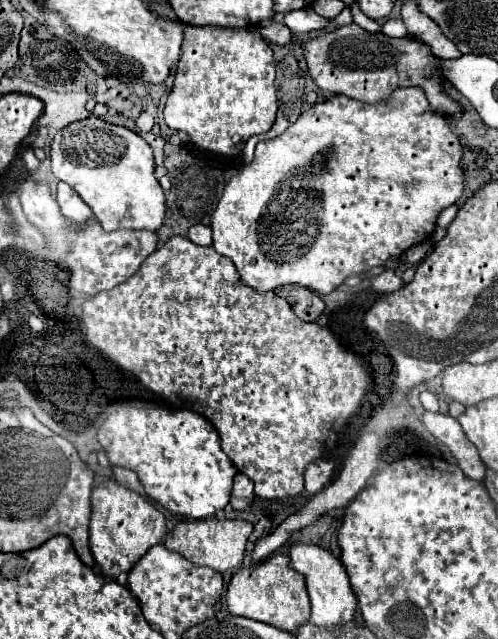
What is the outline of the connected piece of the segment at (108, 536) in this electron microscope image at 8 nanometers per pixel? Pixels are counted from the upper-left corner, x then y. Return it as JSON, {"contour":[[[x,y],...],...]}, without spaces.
{"contour":[[[107,478],[93,488],[91,506],[93,512],[91,512],[91,526],[89,526],[89,544],[91,544],[95,564],[103,576],[117,578],[119,574],[127,574],[135,566],[135,562],[139,562],[139,558],[143,558],[143,554],[147,554],[147,550],[159,544],[167,534],[163,512],[159,512],[151,500],[143,498],[141,494],[137,494],[127,486],[117,484],[113,478]]]}

